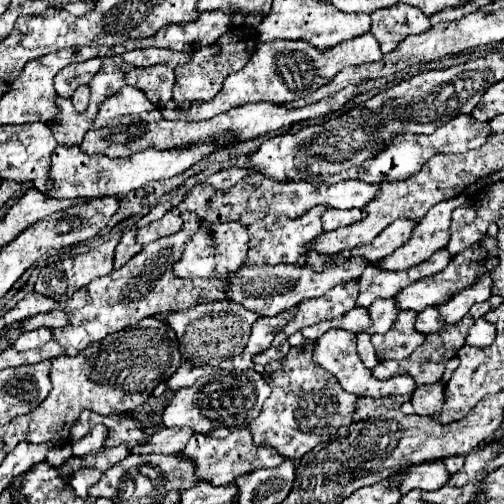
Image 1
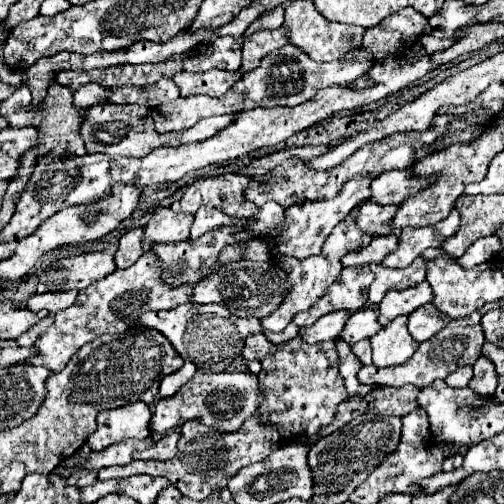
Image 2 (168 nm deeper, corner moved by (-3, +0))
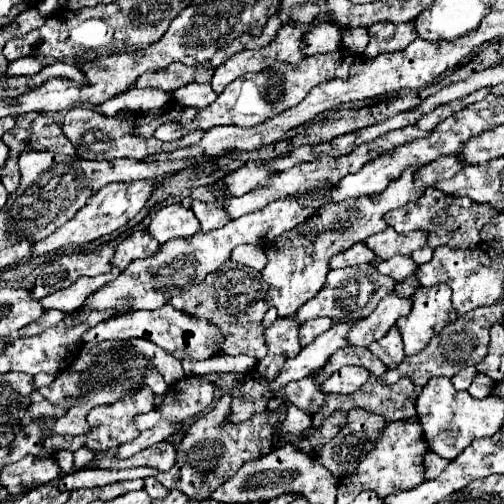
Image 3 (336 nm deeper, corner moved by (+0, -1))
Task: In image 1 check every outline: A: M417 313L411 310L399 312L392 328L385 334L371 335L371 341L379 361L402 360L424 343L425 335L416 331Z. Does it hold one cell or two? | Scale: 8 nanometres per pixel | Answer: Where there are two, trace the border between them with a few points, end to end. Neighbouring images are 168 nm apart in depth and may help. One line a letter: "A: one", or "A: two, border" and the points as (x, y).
A: one

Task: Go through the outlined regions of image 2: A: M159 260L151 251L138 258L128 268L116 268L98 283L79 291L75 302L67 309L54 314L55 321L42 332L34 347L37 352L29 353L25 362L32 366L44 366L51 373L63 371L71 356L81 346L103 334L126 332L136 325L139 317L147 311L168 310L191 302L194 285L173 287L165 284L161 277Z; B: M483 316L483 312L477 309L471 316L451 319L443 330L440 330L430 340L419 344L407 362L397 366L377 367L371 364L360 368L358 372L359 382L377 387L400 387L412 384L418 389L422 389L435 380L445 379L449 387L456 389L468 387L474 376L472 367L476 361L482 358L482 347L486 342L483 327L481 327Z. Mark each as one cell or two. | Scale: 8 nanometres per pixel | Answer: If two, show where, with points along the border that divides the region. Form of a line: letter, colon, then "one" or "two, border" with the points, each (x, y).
A: one
B: two, border (472, 366), (458, 367), (446, 379)

